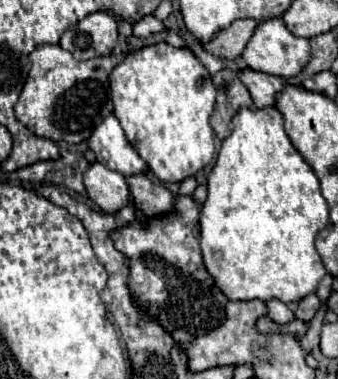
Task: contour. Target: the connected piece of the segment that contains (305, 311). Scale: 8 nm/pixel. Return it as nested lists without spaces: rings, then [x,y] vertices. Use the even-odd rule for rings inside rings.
[[[311,293],[311,295],[307,295],[307,297],[303,297],[303,299],[299,301],[299,305],[297,305],[297,309],[295,309],[295,317],[301,319],[301,321],[311,321],[319,307],[321,307],[319,297],[317,297],[315,293]]]

